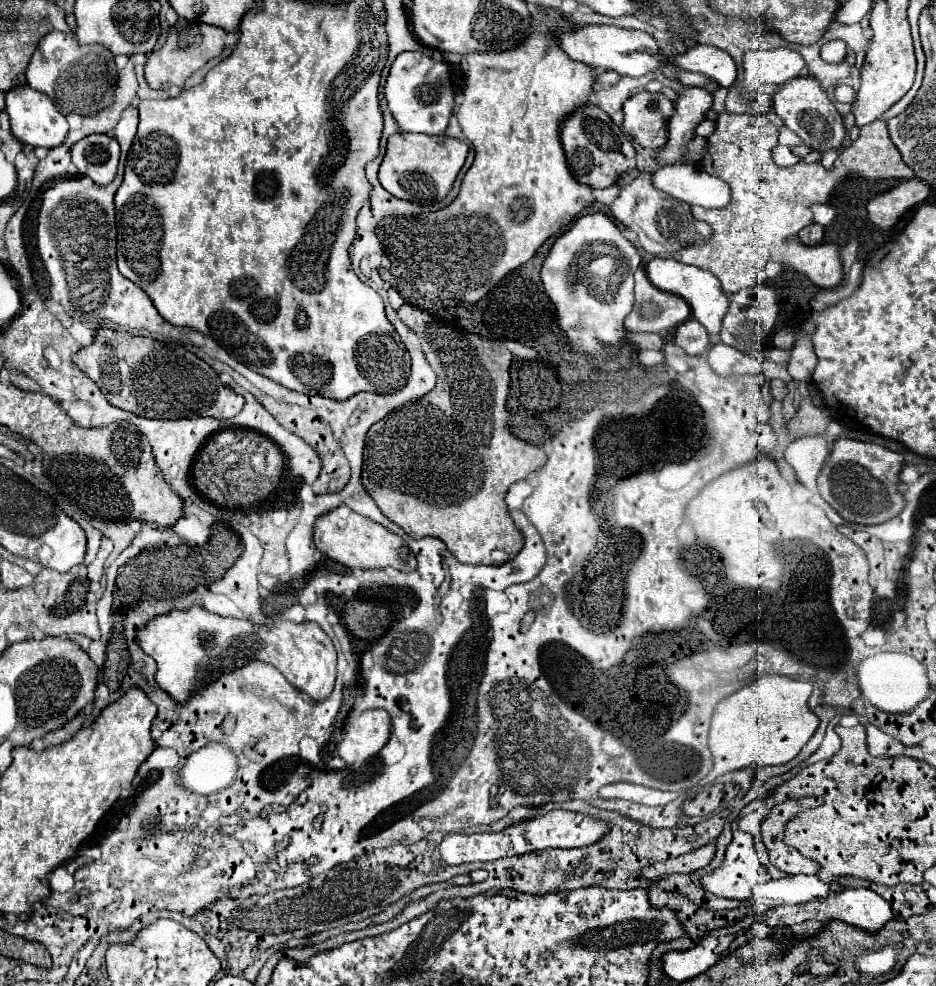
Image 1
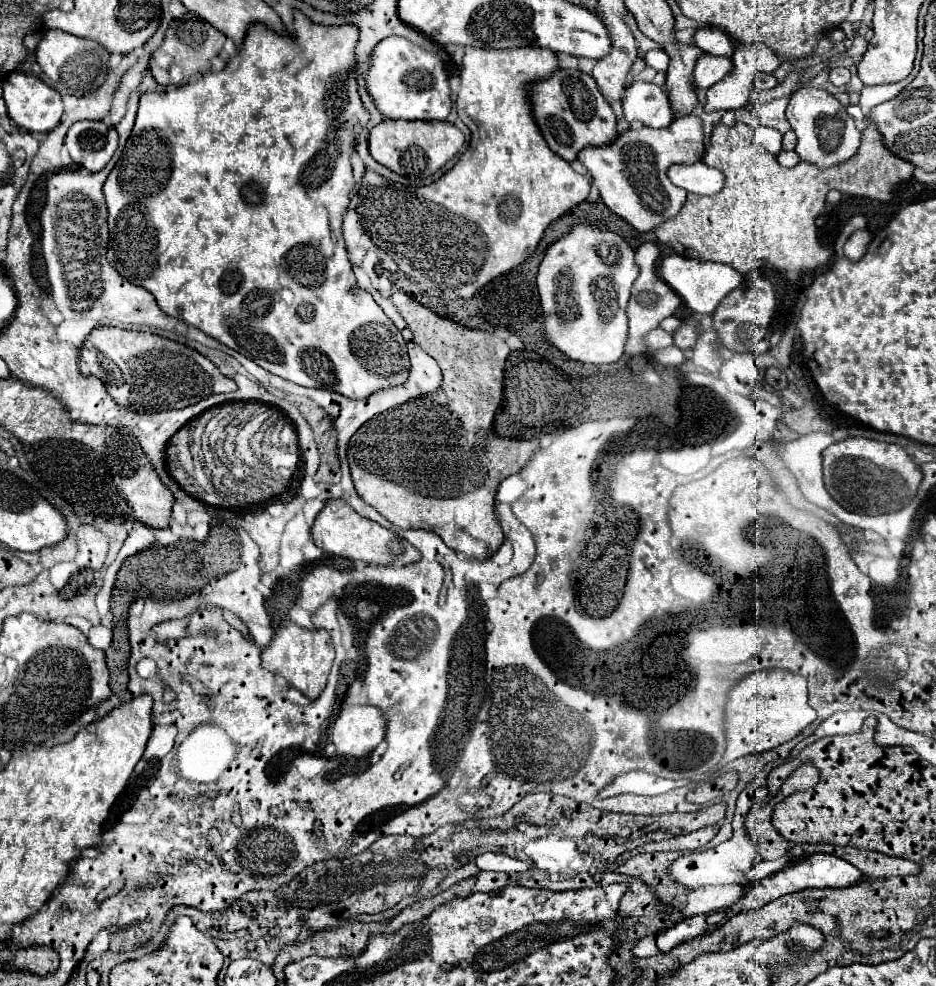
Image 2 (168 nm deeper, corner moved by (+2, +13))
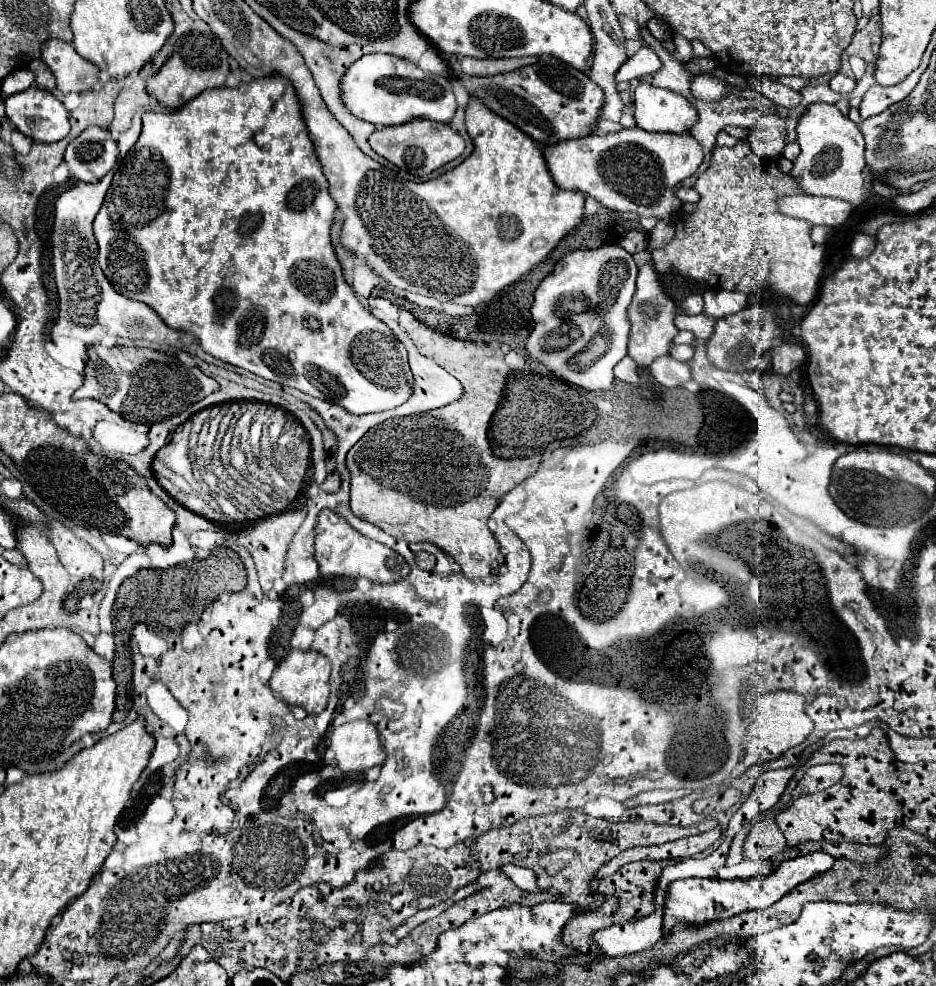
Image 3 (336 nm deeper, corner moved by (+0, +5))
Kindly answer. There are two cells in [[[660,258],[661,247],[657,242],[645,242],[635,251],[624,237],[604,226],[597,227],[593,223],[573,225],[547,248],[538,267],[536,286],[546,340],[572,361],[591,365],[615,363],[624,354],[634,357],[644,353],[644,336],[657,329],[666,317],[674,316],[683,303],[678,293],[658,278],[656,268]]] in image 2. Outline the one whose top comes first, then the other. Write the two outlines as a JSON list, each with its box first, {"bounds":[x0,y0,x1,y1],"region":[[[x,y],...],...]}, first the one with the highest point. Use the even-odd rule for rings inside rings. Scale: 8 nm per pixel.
[{"bounds":[536,223,639,365],"region":[[[577,223],[563,237],[552,243],[539,264],[536,276],[540,310],[546,340],[562,351],[567,358],[591,365],[615,363],[624,355],[627,340],[628,318],[626,307],[631,298],[633,282],[639,269],[634,260],[635,250],[620,237],[604,226],[593,223]]]},{"bounds":[624,242,683,357],"region":[[[645,242],[642,247],[635,251],[634,260],[639,273],[636,281],[633,282],[631,298],[626,307],[628,332],[624,347],[624,354],[632,357],[645,352],[644,336],[653,329],[657,329],[666,317],[674,316],[674,313],[683,303],[678,293],[670,285],[658,278],[656,268],[660,258],[661,247],[659,247],[657,242]]]}]

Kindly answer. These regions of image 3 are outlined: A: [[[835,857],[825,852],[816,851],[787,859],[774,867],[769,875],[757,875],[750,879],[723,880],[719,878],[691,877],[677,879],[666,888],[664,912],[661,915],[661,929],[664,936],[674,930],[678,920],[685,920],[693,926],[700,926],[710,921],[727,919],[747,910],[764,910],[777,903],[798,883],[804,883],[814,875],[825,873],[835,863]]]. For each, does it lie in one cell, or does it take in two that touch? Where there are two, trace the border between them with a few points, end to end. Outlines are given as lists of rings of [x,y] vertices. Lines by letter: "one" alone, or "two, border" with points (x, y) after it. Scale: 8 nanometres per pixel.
A: one

